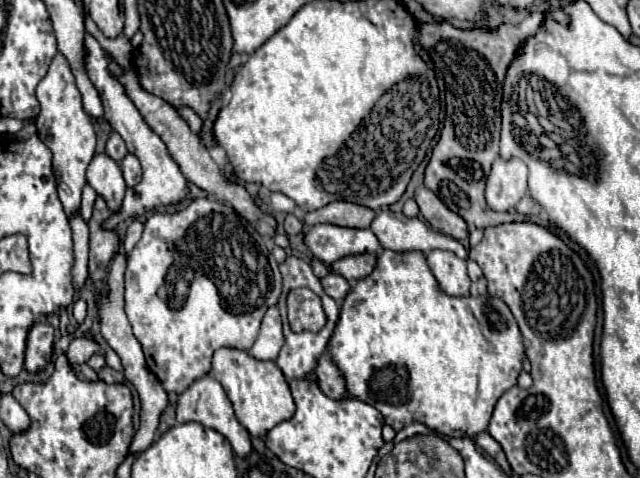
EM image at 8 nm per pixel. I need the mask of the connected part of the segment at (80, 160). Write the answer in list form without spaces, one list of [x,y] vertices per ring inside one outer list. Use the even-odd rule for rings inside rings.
[[[62,54],[54,56],[46,78],[36,88],[36,96],[40,102],[40,114],[36,116],[34,124],[38,128],[38,138],[42,138],[42,142],[52,150],[58,196],[66,214],[70,216],[80,206],[80,194],[86,184],[86,168],[96,150],[96,130],[82,106],[82,94],[78,94],[70,64],[66,58],[62,58]]]

